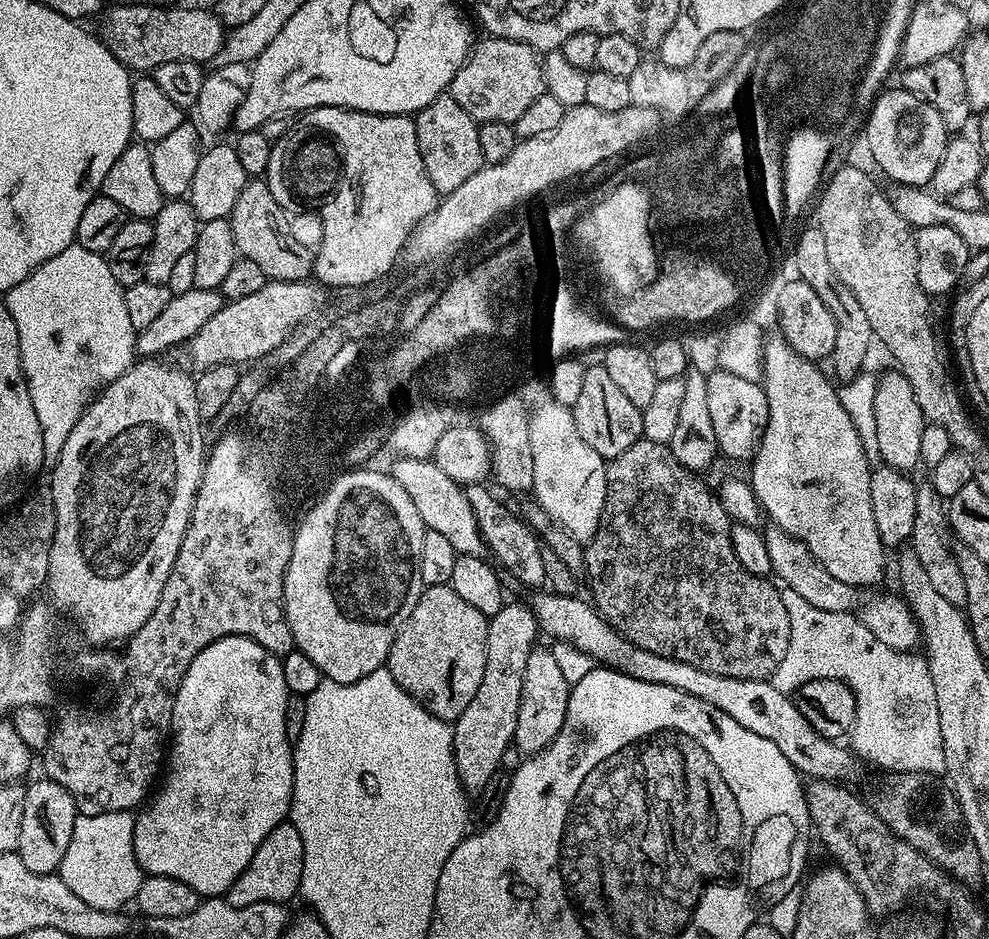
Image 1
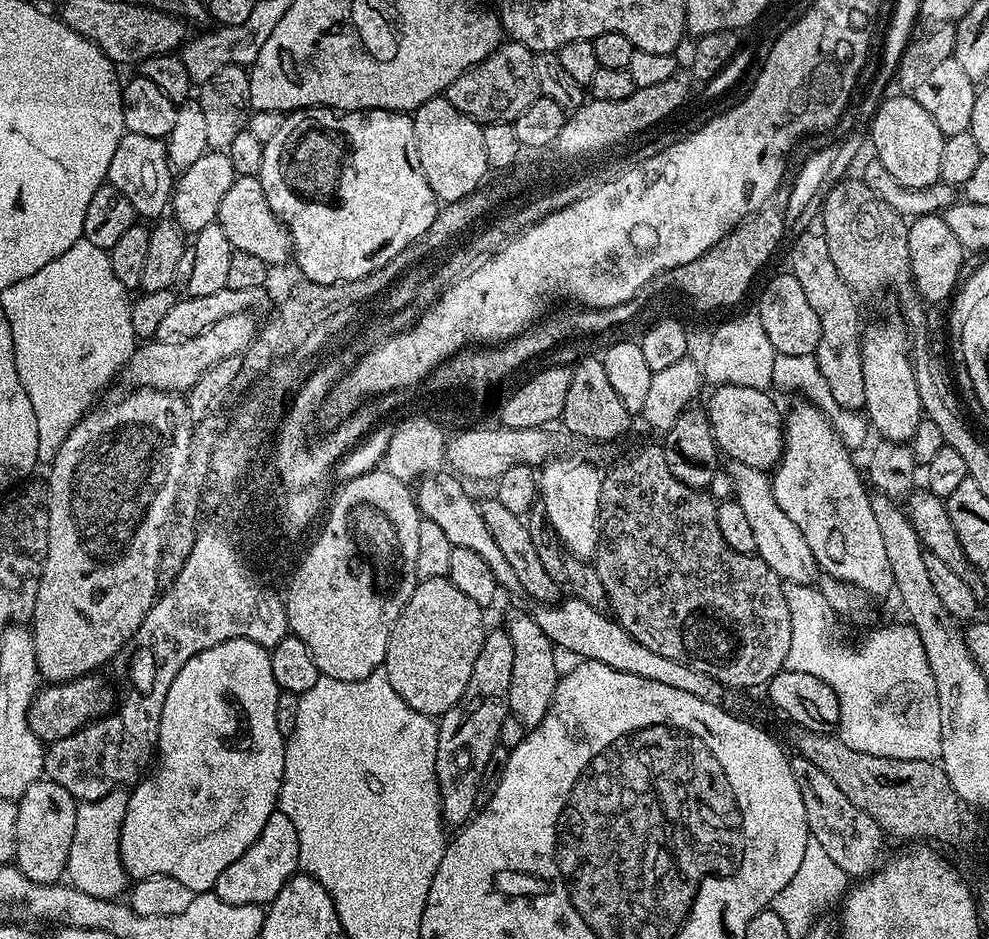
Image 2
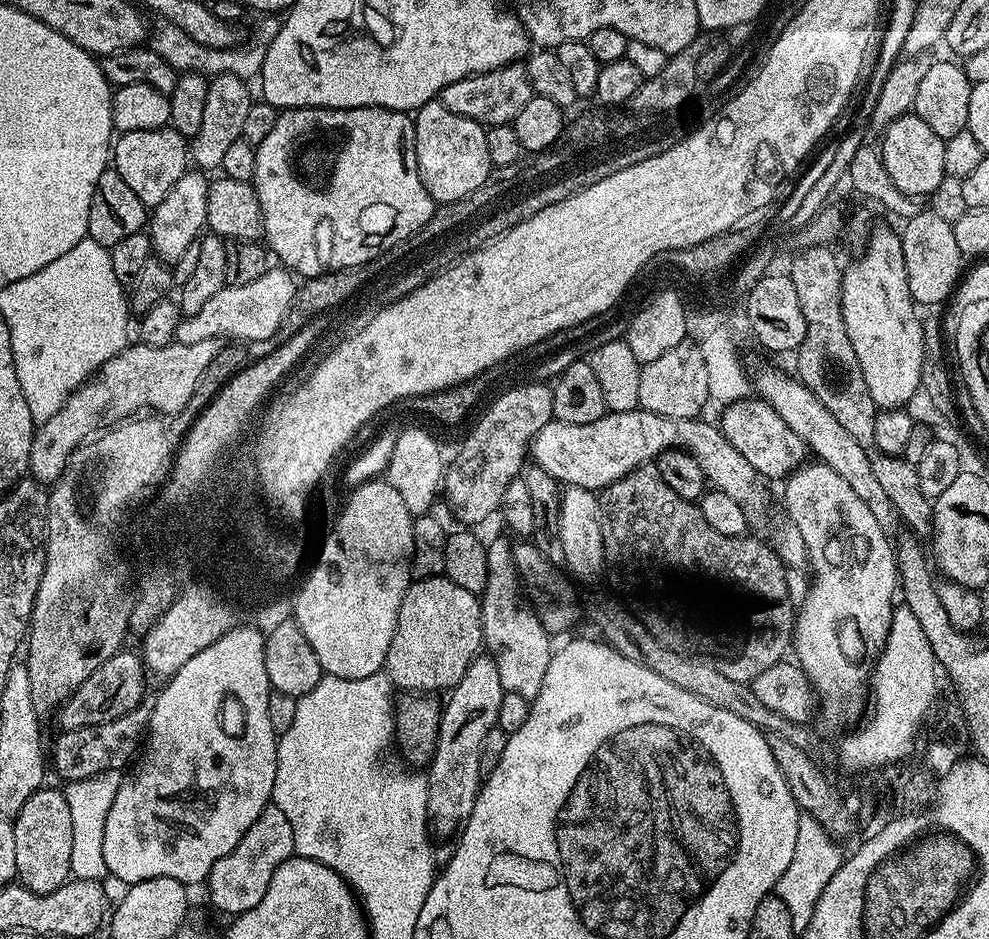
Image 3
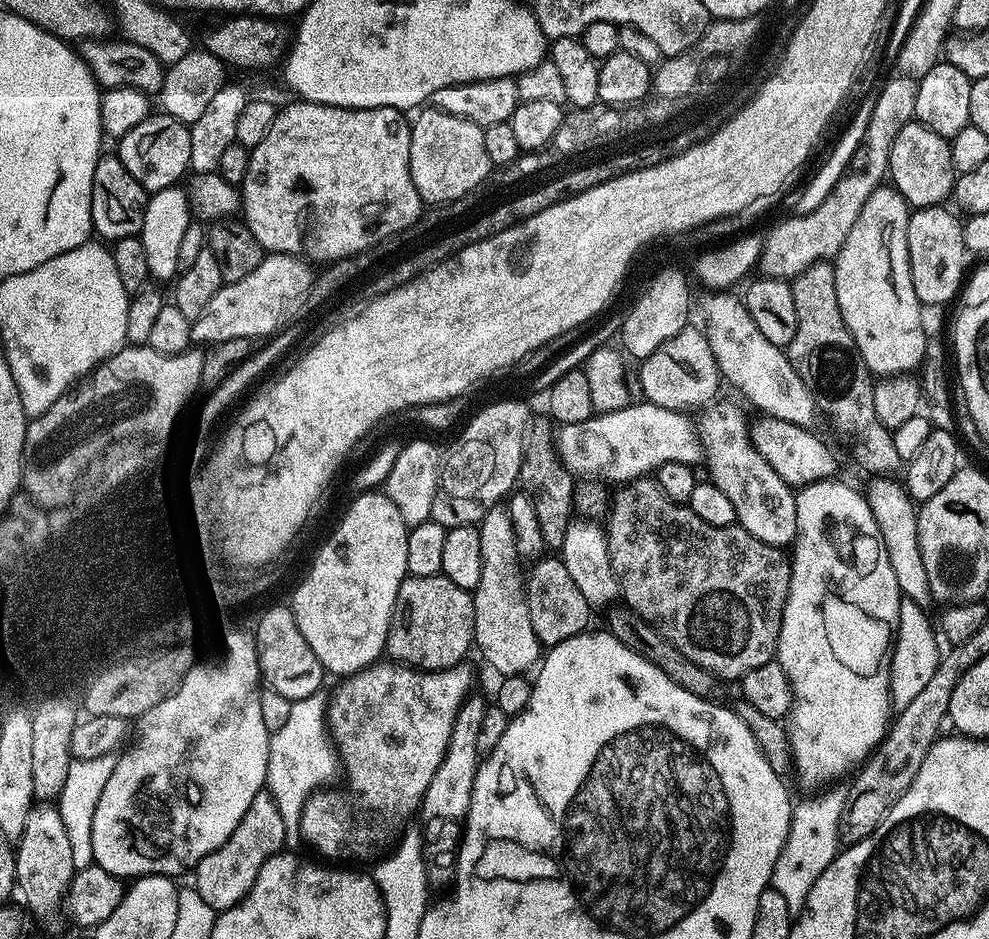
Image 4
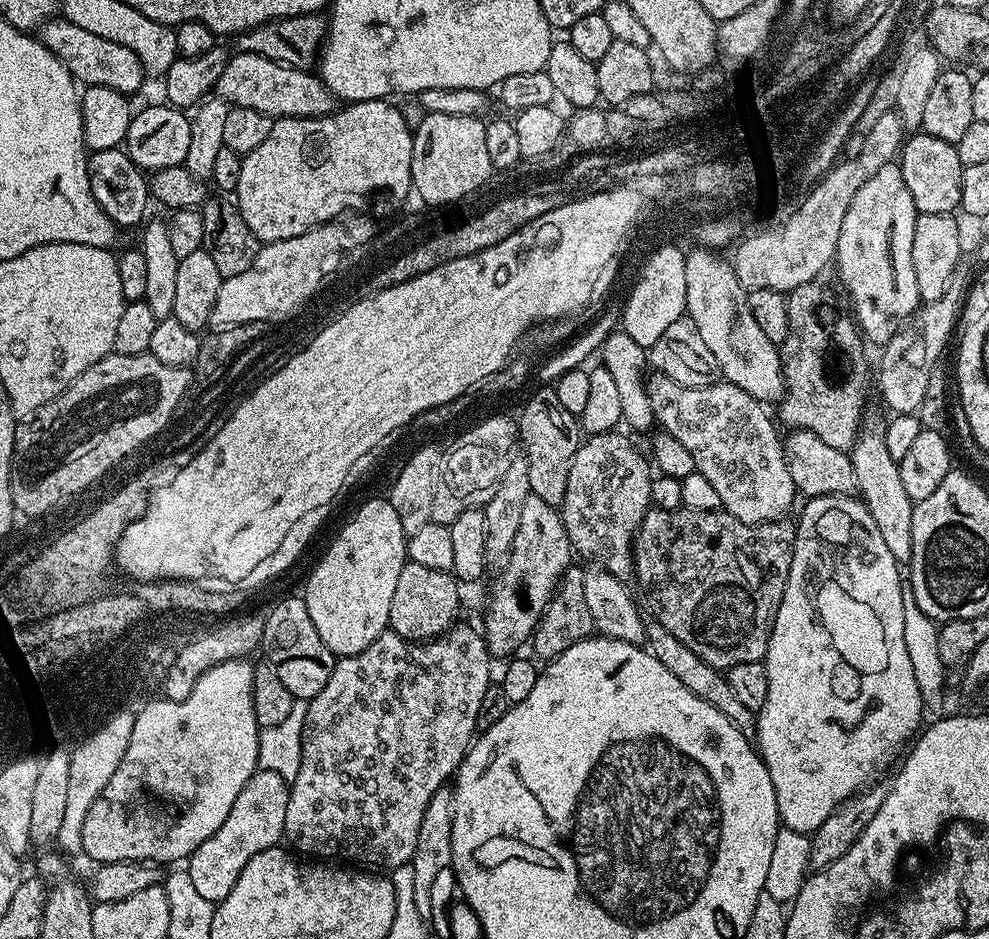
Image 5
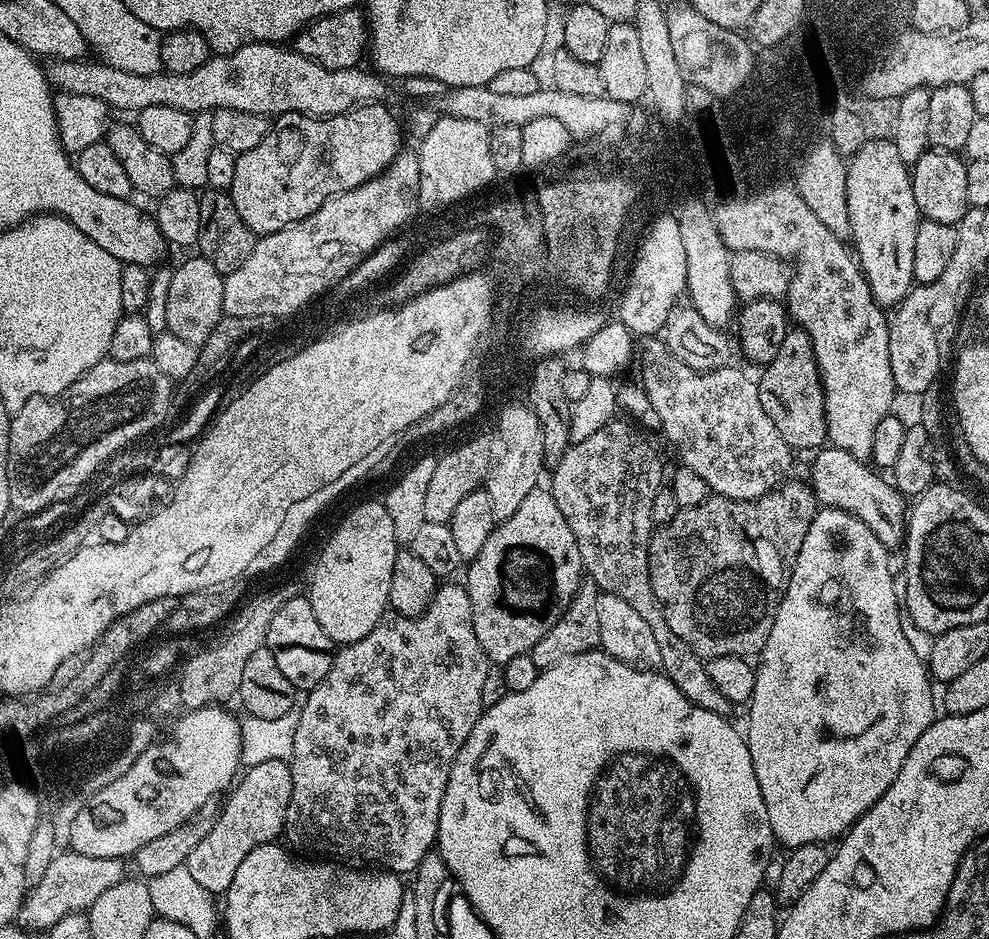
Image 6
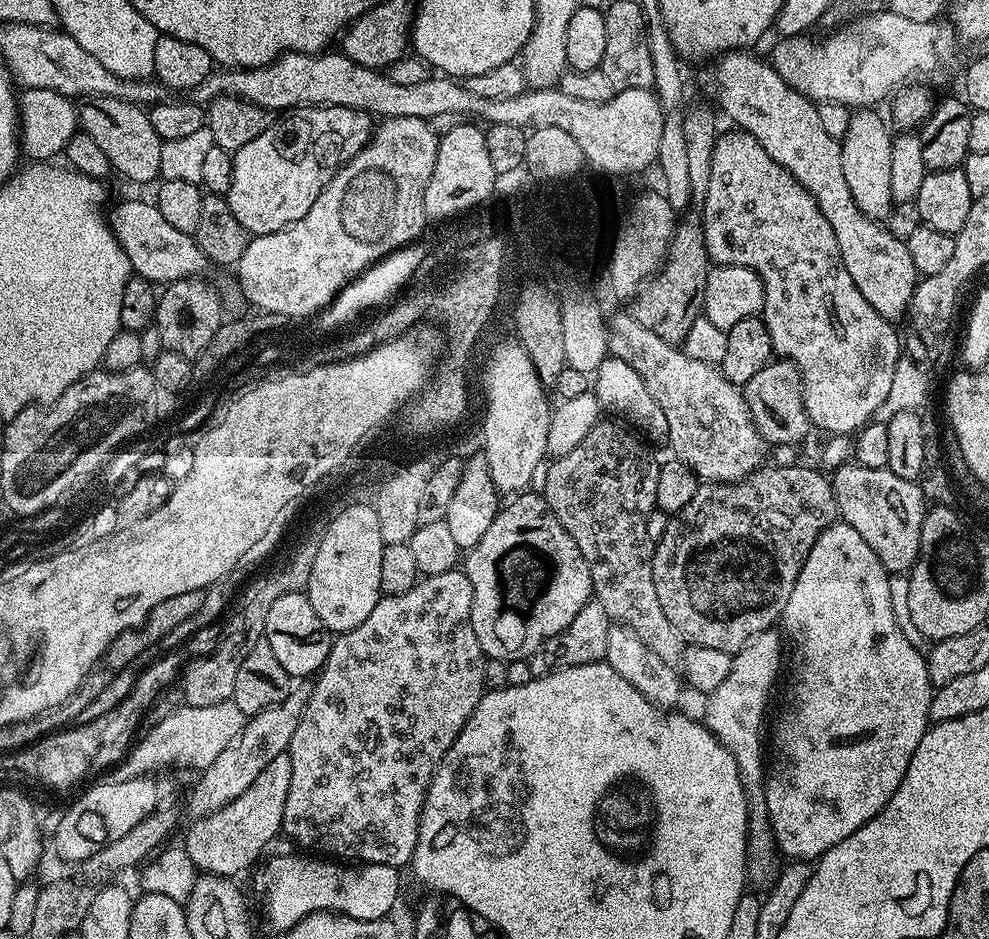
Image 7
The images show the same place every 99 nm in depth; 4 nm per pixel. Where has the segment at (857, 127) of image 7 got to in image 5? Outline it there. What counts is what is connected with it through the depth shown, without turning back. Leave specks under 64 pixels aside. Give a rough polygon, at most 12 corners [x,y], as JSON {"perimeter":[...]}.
{"perimeter":[[899,163],[866,178],[834,268],[869,345],[922,303]]}

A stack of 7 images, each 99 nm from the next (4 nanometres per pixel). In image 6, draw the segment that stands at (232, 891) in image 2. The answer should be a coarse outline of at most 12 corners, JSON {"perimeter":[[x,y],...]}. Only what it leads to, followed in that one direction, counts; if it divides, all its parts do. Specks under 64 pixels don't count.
{"perimeter":[[286,760],[247,769],[187,866],[227,892],[250,850],[281,839]]}

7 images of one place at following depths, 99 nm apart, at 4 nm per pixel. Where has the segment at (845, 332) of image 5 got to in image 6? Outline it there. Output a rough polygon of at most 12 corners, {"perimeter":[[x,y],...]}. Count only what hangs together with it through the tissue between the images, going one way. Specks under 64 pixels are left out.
{"perimeter":[[786,334],[758,398],[792,450],[825,447],[824,387],[808,334]]}

